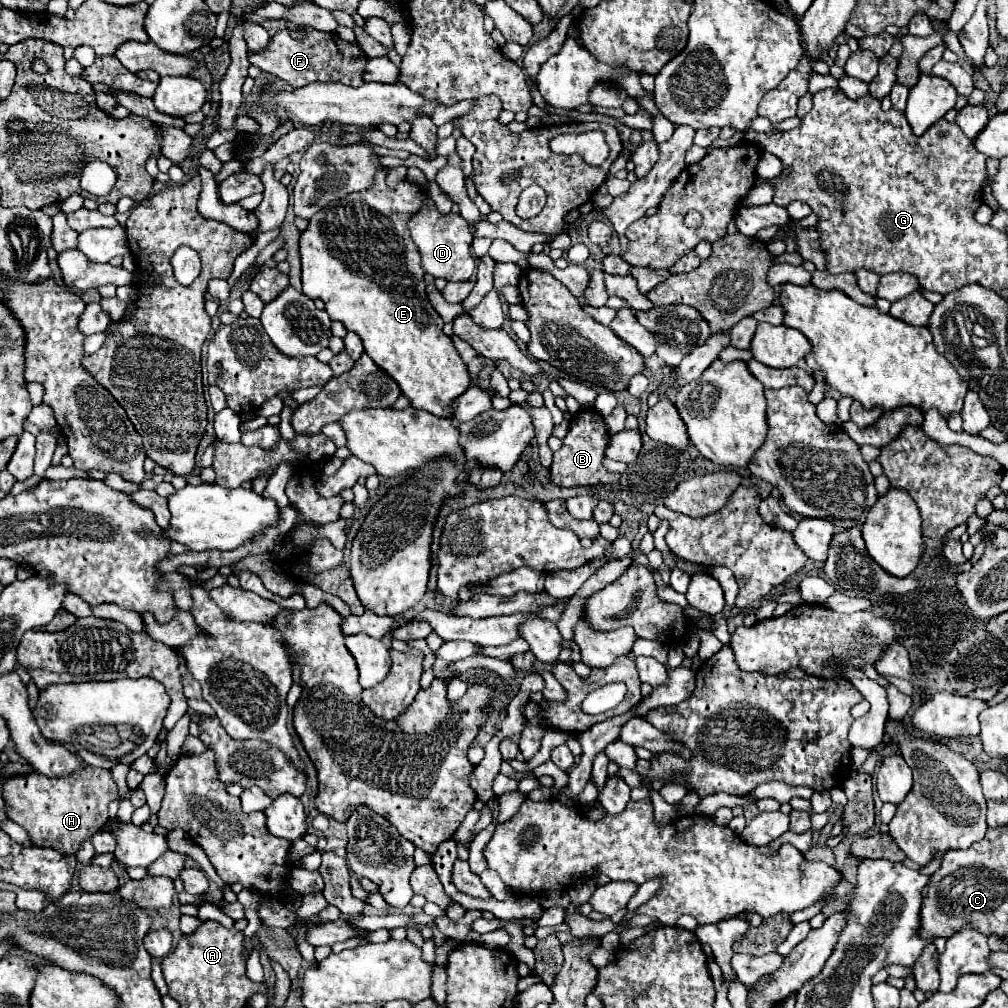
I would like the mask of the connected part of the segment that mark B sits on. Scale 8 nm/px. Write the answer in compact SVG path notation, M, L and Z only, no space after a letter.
M585 407L577 411L575 417L571 419L569 433L563 439L563 447L553 453L553 465L549 467L551 481L559 487L577 487L577 485L595 487L595 485L605 485L605 483L617 483L621 479L621 473L611 473L603 467L607 443L609 443L609 433L597 409Z

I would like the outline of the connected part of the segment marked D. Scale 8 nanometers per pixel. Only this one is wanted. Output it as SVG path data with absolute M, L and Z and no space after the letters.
M425 195L425 209L421 209L411 221L409 221L411 237L421 253L421 267L425 273L433 277L441 277L445 281L469 281L475 271L475 259L471 255L471 241L473 235L469 231L469 225L461 215L439 215L433 201Z

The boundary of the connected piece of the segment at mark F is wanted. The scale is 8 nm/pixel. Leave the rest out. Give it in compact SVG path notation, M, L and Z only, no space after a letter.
M305 27L305 39L295 41L287 29L273 35L265 49L261 51L247 51L249 63L259 67L261 71L267 71L275 75L277 79L283 79L293 89L305 87L309 83L321 81L321 83L343 83L349 87L361 85L361 71L365 69L367 57L359 43L347 43L341 41L335 33L323 33L313 27Z

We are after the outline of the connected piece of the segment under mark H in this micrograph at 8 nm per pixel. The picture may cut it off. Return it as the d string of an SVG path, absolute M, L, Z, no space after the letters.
M87 767L73 771L73 775L51 779L37 771L11 775L3 781L3 799L7 805L5 813L27 831L33 845L51 847L63 855L75 855L83 841L103 829L109 819L107 805L119 799L119 791L109 771Z

